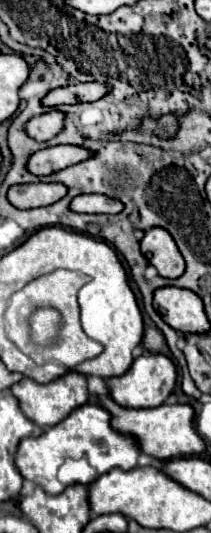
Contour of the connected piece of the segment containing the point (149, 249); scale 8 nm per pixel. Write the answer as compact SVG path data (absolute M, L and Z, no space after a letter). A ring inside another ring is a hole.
M160 227L146 231L144 239L140 241L140 249L148 263L154 265L162 277L176 279L184 273L184 259L168 231Z

